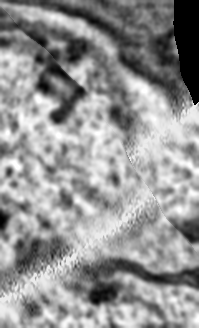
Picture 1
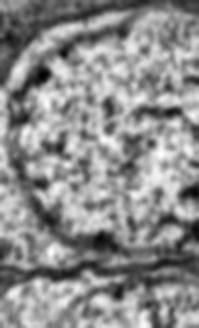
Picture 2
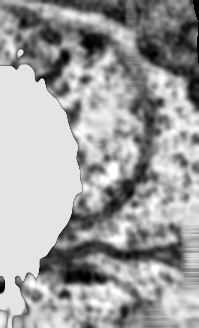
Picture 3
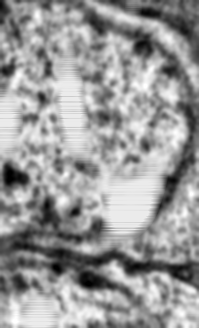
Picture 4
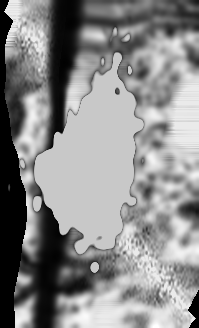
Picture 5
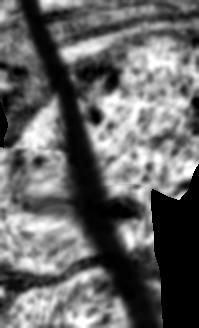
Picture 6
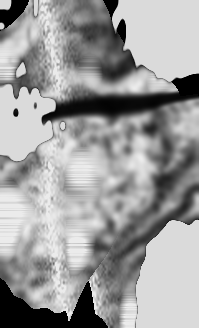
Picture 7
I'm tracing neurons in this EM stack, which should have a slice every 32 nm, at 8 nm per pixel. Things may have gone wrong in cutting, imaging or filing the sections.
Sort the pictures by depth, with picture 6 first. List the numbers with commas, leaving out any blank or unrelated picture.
6, 1, 3, 5, 4, 7, 2

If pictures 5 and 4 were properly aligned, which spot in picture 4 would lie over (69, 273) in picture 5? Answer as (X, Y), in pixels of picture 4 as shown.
(100, 268)

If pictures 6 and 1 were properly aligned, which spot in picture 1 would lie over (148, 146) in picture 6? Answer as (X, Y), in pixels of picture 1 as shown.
(10, 150)

